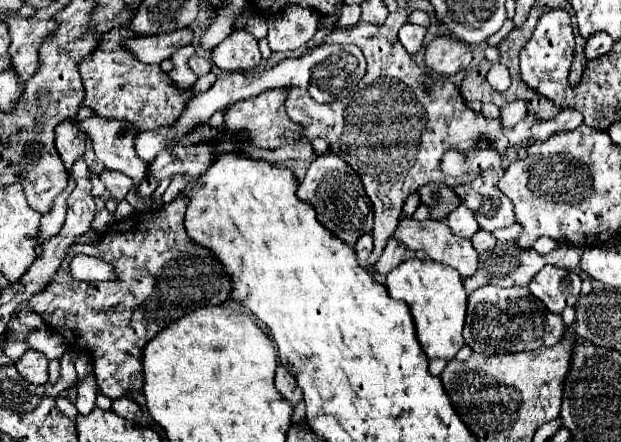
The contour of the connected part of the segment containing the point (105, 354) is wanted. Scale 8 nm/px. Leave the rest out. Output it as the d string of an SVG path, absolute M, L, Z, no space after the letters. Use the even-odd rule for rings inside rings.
M176 198L174 202L146 212L134 212L128 218L114 222L102 240L96 244L72 244L62 260L60 268L52 276L52 280L44 286L42 292L34 294L28 302L28 308L44 318L46 326L56 330L74 352L88 354L94 364L94 374L98 380L98 388L104 396L116 400L126 394L126 390L140 390L142 388L142 362L140 354L148 340L152 340L162 328L170 322L202 308L202 306L218 306L230 296L230 280L222 272L222 266L206 248L198 248L184 230L184 212L186 212L186 198ZM74 254L88 254L100 258L114 266L114 280L104 282L78 282L70 276L68 264Z

